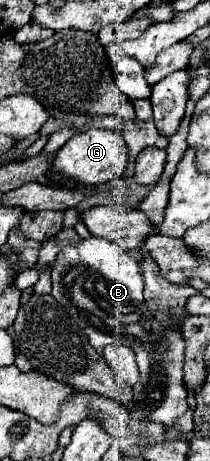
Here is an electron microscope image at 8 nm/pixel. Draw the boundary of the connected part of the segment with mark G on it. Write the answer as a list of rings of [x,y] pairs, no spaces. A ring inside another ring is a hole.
[[[88,129],[72,137],[60,151],[58,151],[58,171],[62,175],[70,175],[72,179],[82,179],[86,185],[102,185],[108,181],[118,179],[124,175],[124,169],[128,165],[128,147],[124,143],[122,133],[112,131],[112,129]]]

